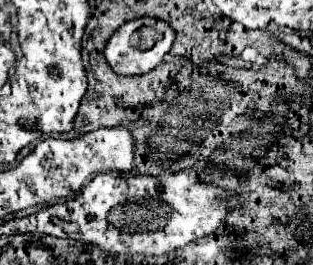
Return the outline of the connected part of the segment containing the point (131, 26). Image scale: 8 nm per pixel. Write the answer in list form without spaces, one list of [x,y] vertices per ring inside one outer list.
[[[142,16],[142,18],[134,18],[124,22],[114,36],[108,40],[104,56],[108,60],[108,64],[112,66],[112,70],[120,76],[134,76],[134,74],[146,74],[150,70],[154,70],[158,64],[162,64],[164,56],[170,52],[170,46],[176,38],[176,30],[170,28],[168,22],[152,18],[152,16]]]

